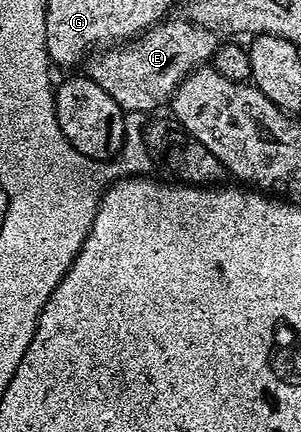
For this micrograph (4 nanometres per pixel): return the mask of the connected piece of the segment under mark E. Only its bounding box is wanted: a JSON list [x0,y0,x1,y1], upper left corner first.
[83,18,218,114]

